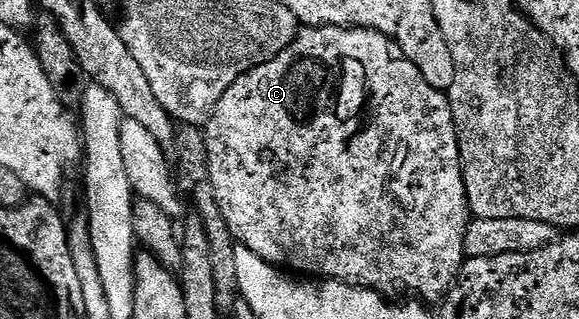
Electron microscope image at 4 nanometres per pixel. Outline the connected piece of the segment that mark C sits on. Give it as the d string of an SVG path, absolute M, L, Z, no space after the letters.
M344 26L299 29L292 44L288 44L288 48L280 52L280 56L240 76L240 80L236 80L236 84L232 84L228 92L220 96L220 104L216 104L213 116L206 121L204 133L209 170L208 187L214 193L214 202L230 229L229 237L235 243L256 252L256 256L260 256L265 262L302 276L317 276L322 280L361 286L364 290L374 290L390 300L401 299L398 298L401 294L410 294L406 296L417 296L422 300L438 300L458 279L462 263L467 259L464 236L471 224L472 215L464 188L458 133L452 120L450 100L443 91L432 88L432 84L424 80L420 68L416 68L416 64L408 60L408 56L404 56L400 44L396 44L379 30L356 30Z

